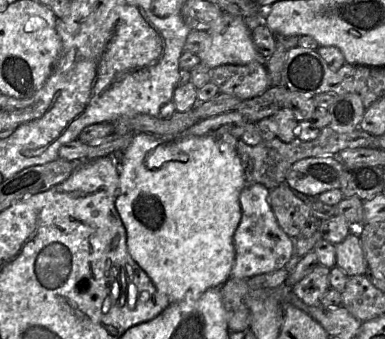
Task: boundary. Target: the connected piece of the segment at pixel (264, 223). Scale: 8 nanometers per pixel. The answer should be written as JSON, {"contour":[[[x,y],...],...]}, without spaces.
{"contour":[[[247,184],[240,193],[241,218],[233,235],[235,257],[231,278],[252,276],[285,268],[294,255],[294,239],[279,226],[268,202],[269,189],[262,184]]]}

